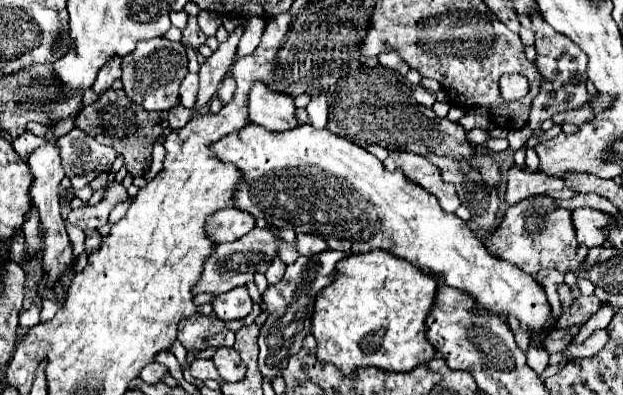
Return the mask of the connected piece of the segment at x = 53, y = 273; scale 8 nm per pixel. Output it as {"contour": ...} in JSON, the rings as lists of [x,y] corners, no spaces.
{"contour":[[[45,138],[45,144],[39,146],[31,156],[29,156],[29,168],[35,176],[33,180],[33,188],[31,188],[31,196],[33,196],[33,202],[35,206],[39,208],[39,218],[41,218],[41,232],[45,234],[43,236],[43,244],[45,244],[45,250],[43,250],[43,268],[45,268],[45,274],[47,274],[47,284],[53,284],[57,278],[61,278],[69,264],[73,262],[73,250],[69,248],[69,236],[65,232],[65,222],[61,218],[61,206],[59,206],[59,200],[61,200],[61,178],[65,176],[63,174],[63,168],[61,168],[61,158],[59,158],[59,146],[57,146],[57,140],[53,138]]]}

